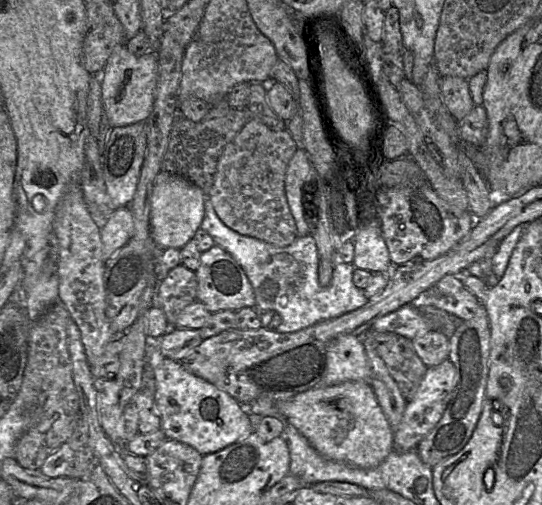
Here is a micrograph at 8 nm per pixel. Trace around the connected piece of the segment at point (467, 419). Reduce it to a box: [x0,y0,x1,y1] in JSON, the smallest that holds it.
[416,304,490,467]

